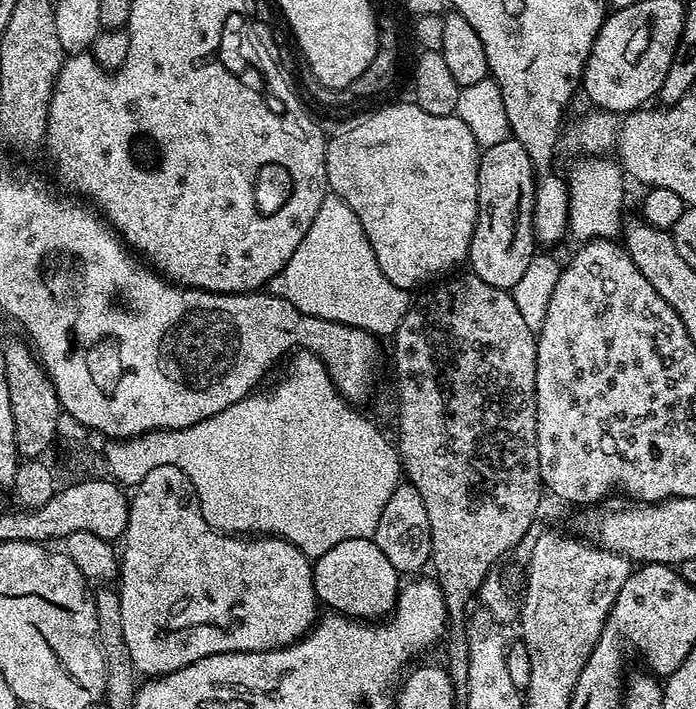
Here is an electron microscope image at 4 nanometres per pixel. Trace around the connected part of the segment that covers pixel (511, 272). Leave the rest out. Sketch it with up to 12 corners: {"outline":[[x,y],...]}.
{"outline":[[511,138],[480,153],[467,263],[512,289],[537,255],[537,175]]}

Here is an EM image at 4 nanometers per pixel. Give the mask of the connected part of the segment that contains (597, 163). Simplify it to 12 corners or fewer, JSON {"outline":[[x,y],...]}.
{"outline":[[588,156],[566,175],[568,230],[587,242],[622,232],[626,173]]}

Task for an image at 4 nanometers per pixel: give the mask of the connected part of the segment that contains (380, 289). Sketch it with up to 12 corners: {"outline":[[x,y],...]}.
{"outline":[[346,202],[318,206],[276,286],[302,314],[395,337],[409,293]]}

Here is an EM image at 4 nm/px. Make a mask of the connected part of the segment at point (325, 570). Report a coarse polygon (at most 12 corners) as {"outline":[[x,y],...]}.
{"outline":[[346,538],[315,557],[316,599],[380,622],[402,576],[375,539]]}

